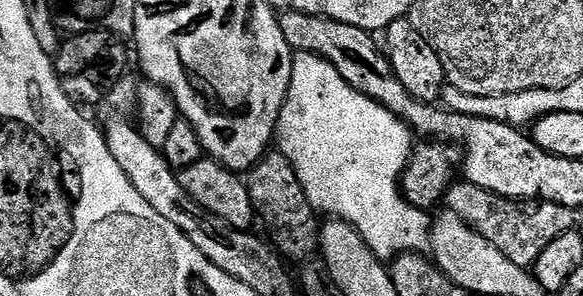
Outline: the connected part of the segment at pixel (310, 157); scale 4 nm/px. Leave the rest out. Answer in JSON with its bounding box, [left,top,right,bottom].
[276,52,431,262]

